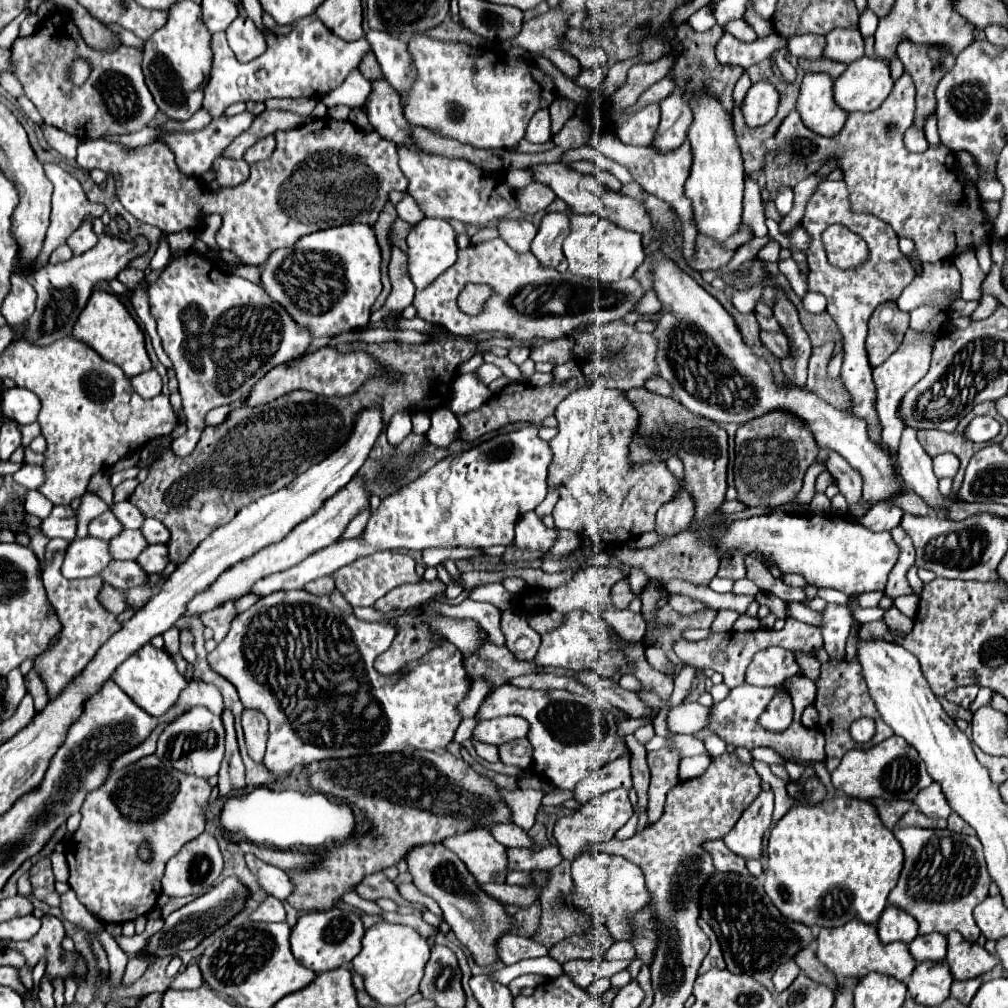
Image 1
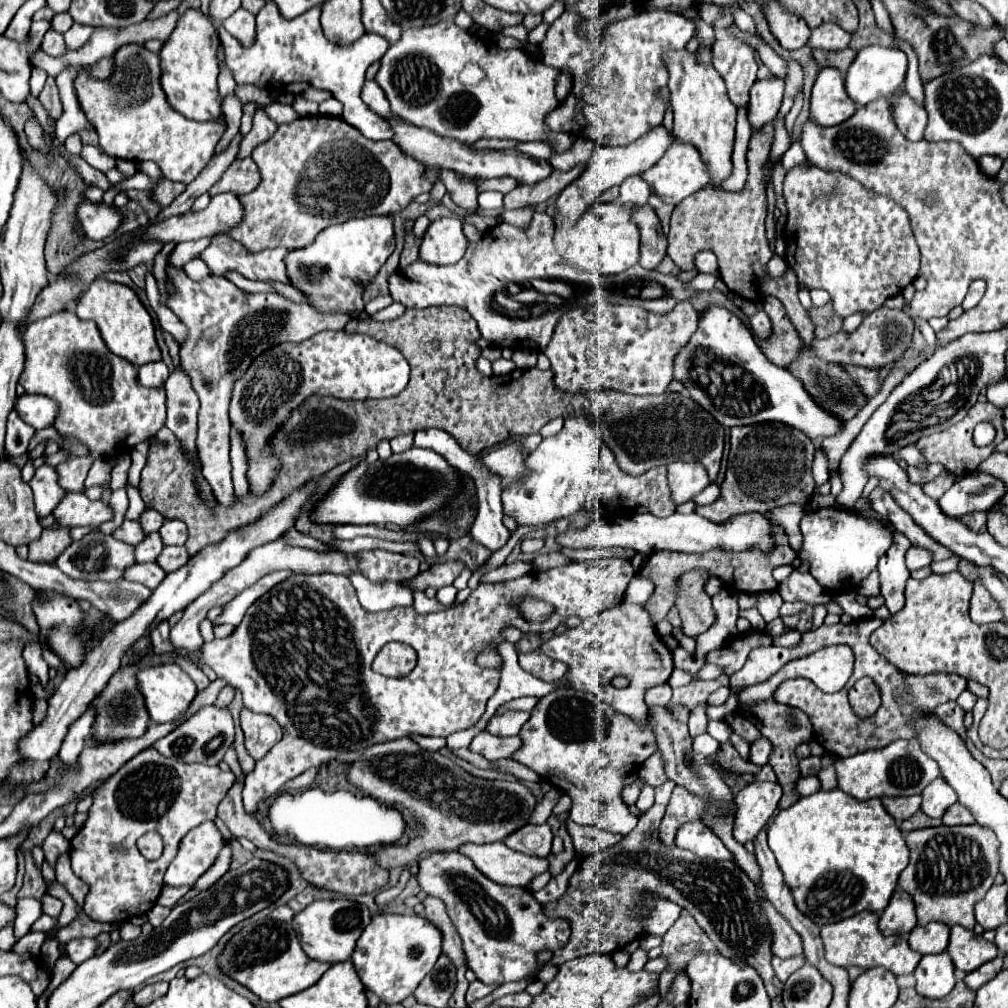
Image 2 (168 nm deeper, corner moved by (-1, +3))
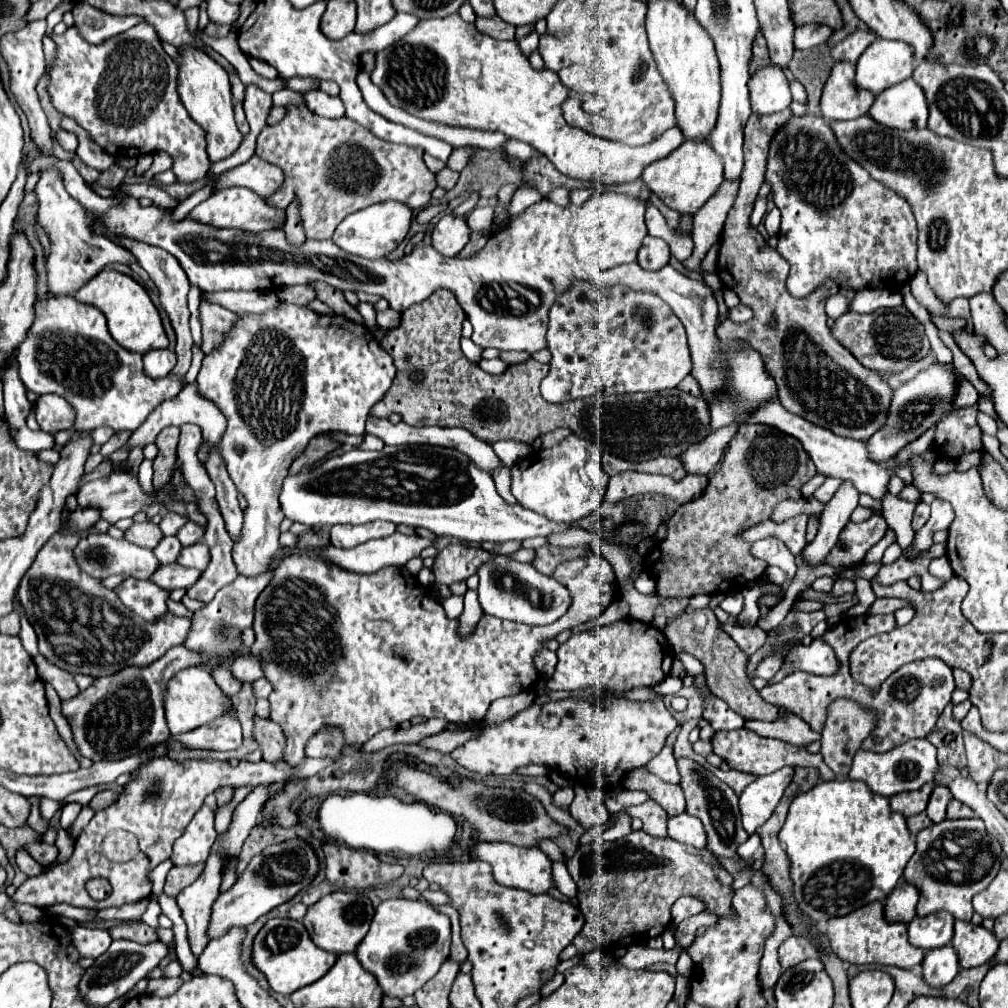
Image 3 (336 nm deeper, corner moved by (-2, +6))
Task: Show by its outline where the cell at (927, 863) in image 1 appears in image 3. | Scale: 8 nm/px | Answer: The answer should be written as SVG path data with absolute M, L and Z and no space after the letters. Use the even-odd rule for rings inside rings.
M981 818L969 820L943 820L921 830L915 836L917 850L907 862L903 878L913 884L921 898L917 904L917 916L933 912L949 912L955 920L971 922L973 906L971 898L991 884L1001 870L1001 844L985 830Z

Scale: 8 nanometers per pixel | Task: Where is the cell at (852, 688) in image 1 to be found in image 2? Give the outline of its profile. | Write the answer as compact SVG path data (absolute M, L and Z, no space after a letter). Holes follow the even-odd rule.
M876 617L856 619L856 633L854 633L854 623L848 623L848 625L844 625L844 623L822 625L818 631L802 633L802 639L800 639L798 647L794 647L794 649L786 649L786 647L775 645L752 649L750 655L748 655L746 665L730 677L730 685L732 687L744 687L744 685L752 685L752 683L770 679L780 667L784 667L784 663L792 661L792 657L794 659L804 657L804 655L808 655L812 651L818 651L822 647L842 643L842 645L848 645L856 655L854 673L852 673L850 681L844 685L842 691L838 691L834 695L826 695L810 679L790 679L790 681L784 681L784 683L778 685L778 689L774 691L774 701L802 709L808 715L808 719L814 727L814 739L834 757L850 757L850 755L862 753L862 751L882 749L890 741L896 741L896 739L912 739L912 737L916 737L916 729L912 727L914 725L912 717L916 713L932 713L940 703L956 701L958 695L966 689L966 679L960 677L960 675L954 675L954 673L910 675L910 673L898 671L892 663L888 663L888 659L878 655L874 651L874 647L870 645L870 641L868 641L870 635L882 623L884 621L876 619ZM860 677L872 677L874 683L880 687L882 705L874 713L874 719L858 717L852 711L850 703L848 703L848 691Z

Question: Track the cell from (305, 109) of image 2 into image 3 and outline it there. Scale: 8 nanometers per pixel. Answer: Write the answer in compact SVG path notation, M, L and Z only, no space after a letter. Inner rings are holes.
M279 90L273 94L273 104L277 106L303 106L303 94L293 90Z

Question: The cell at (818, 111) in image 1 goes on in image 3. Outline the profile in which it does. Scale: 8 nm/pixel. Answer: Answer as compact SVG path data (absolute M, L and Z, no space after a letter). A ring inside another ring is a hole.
M835 62L831 76L825 82L819 108L827 122L853 120L863 116L871 108L873 100L875 96L871 92L855 86L855 64Z

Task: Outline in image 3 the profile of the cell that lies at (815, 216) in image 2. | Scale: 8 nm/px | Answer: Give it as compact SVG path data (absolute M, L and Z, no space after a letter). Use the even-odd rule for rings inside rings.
M809 114L803 118L793 116L771 142L765 180L771 182L775 204L781 210L777 252L791 266L787 278L791 296L805 298L821 284L827 284L827 280L847 292L889 288L893 286L895 276L901 276L901 286L905 286L917 272L917 226L911 206L893 190L873 180L865 168L841 150L827 120Z

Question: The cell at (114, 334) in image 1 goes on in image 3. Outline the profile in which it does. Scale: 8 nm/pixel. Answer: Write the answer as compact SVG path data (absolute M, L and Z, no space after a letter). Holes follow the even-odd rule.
M101 270L93 280L89 280L89 284L75 292L75 300L99 308L107 318L107 326L113 340L117 340L117 344L121 344L125 350L145 354L151 350L167 348L169 344L161 326L159 310L147 296L145 288L137 284L131 276L125 276L117 270Z

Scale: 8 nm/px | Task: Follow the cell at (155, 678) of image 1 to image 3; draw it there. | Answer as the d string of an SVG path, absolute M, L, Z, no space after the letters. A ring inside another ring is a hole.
M201 666L185 668L167 682L165 718L167 718L167 726L169 726L171 734L183 734L201 724L207 724L207 722L215 720L217 716L223 716L227 708L231 708L231 700L219 690L219 686L211 678L211 674Z

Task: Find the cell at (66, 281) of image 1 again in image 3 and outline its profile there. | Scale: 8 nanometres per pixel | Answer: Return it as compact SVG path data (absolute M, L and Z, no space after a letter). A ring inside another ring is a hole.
M241 186L223 188L223 190L213 192L211 198L207 198L199 206L195 206L187 214L187 218L197 220L201 224L209 224L213 228L237 228L237 230L245 230L245 232L273 230L273 228L279 228L283 224L283 212L265 204L265 198L261 198L255 192L251 192L247 188L241 188Z

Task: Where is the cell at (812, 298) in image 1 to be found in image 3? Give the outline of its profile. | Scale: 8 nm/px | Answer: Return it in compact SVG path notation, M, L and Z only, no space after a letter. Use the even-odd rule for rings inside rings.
M833 294L833 296L829 296L825 310L827 310L827 316L831 316L835 320L849 310L849 300L843 294Z

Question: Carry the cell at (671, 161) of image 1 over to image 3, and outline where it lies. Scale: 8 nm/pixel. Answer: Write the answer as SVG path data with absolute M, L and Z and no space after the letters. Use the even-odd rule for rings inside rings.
M685 140L679 148L675 148L669 156L649 164L641 180L647 184L651 192L655 192L669 208L685 214L695 214L707 198L719 188L723 182L723 160L717 156L717 152L703 142Z

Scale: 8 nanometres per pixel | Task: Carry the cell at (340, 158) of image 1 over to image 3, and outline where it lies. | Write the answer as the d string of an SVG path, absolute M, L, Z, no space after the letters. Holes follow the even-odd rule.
M287 106L287 110L289 110L287 116L279 124L263 128L263 132L257 138L255 154L283 170L285 180L281 188L275 192L275 196L269 196L267 200L269 204L273 204L273 208L281 208L283 212L287 210L289 204L299 202L301 224L309 240L329 240L333 236L335 226L345 216L377 202L395 200L413 210L419 210L427 206L427 202L431 200L431 192L437 188L437 182L435 182L435 174L431 174L423 162L421 148L389 144L345 116L329 120L317 116L307 106Z

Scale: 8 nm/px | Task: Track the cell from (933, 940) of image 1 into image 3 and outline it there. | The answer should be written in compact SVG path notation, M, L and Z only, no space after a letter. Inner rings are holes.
M935 912L923 918L917 916L907 926L909 942L923 950L947 946L953 936L953 916L949 916L949 912Z

